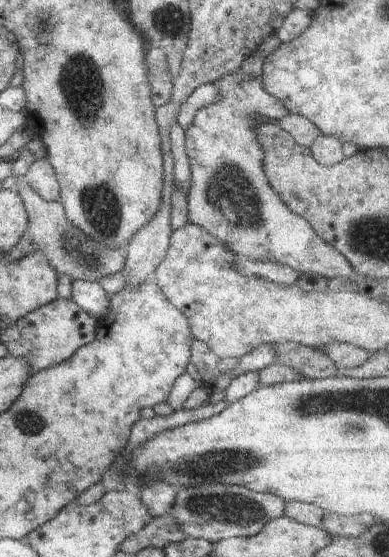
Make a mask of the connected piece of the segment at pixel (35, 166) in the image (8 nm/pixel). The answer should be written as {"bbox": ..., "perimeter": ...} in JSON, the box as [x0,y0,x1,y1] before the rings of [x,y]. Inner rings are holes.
{"bbox":[18,158,60,202],"perimeter":[[[46,158],[35,160],[24,177],[18,178],[20,183],[26,183],[34,189],[34,193],[48,202],[59,202],[60,187],[54,174],[54,169]]]}

